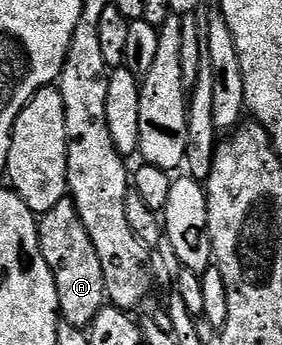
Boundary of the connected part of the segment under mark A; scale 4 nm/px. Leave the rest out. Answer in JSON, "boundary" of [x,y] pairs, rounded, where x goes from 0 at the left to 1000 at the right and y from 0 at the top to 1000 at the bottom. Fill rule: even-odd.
{"boundary":[[[227,574],[188,597],[188,609],[149,617],[138,638],[138,699],[145,736],[174,759],[188,817],[202,829],[209,913],[262,951],[319,954],[323,939],[383,890],[387,872],[372,841],[372,783],[358,783],[358,748],[344,748],[344,713],[301,667],[301,643],[266,603],[266,583]]]}

